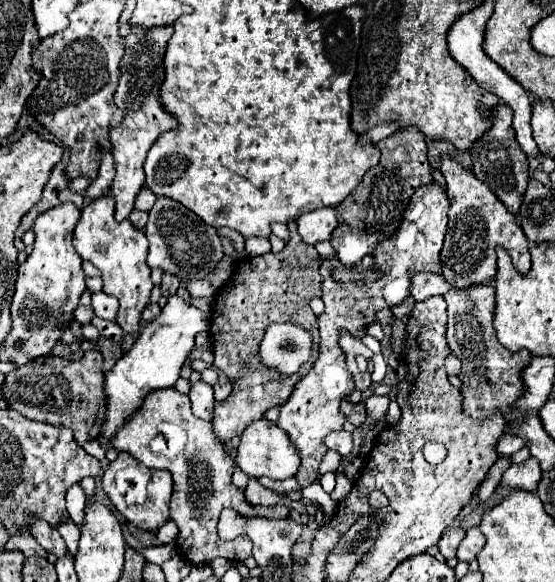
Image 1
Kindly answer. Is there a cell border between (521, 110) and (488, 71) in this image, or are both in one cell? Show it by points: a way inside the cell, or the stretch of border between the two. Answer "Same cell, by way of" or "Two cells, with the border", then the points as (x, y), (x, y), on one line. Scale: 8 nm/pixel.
Same cell, by way of (507, 89)

